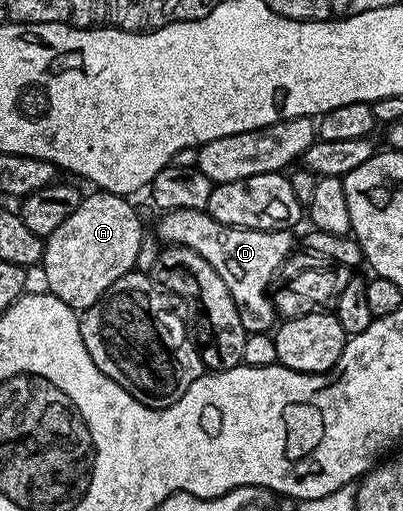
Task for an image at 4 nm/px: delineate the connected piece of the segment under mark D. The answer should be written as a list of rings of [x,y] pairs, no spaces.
[[[170,209],[160,216],[157,221],[157,237],[161,243],[191,247],[191,251],[203,255],[203,259],[207,259],[207,263],[211,263],[211,267],[219,271],[219,279],[227,283],[227,291],[231,291],[238,307],[246,310],[249,308],[265,321],[274,320],[275,310],[271,300],[273,276],[280,271],[281,264],[288,259],[289,252],[293,249],[292,232],[268,233],[227,227],[203,209]]]

